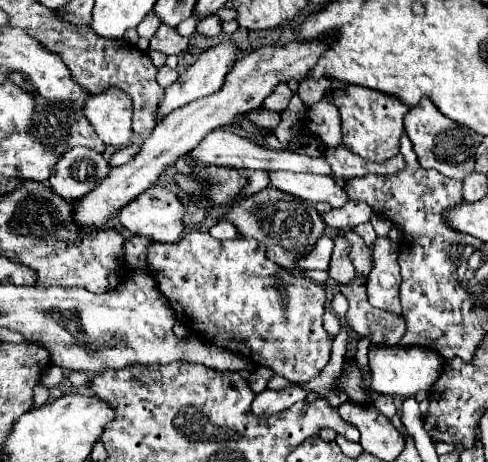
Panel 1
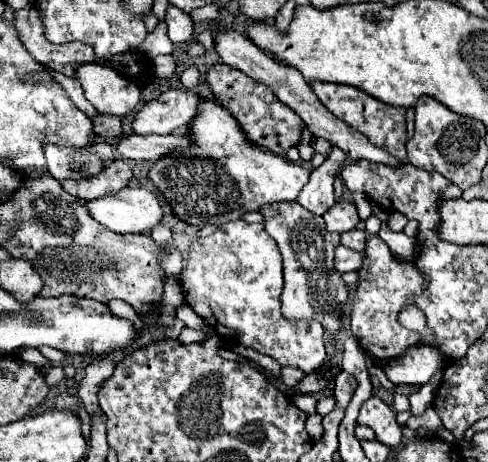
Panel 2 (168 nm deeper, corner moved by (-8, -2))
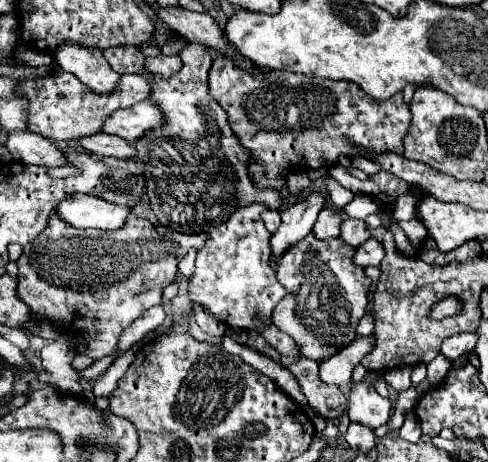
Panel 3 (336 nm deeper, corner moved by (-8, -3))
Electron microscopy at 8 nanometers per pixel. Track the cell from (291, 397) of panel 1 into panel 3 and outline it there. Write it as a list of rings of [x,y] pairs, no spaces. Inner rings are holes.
[[[372,337],[354,339],[350,345],[346,345],[332,357],[320,361],[318,371],[320,371],[322,383],[336,385],[336,387],[348,385],[352,381],[354,367],[360,363],[364,353],[368,353],[368,349],[372,349]]]

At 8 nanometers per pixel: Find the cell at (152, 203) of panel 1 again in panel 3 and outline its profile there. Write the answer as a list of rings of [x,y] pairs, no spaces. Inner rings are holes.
[[[76,193],[70,195],[56,207],[56,213],[76,227],[96,227],[96,229],[122,229],[128,221],[130,207],[106,201],[102,197]]]

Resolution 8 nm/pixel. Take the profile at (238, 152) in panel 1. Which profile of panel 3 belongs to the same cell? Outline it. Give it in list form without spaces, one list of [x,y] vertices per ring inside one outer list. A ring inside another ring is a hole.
[[[98,133],[88,137],[86,141],[80,143],[84,149],[96,155],[112,155],[112,157],[126,157],[126,159],[136,159],[136,149],[132,143],[124,141],[118,135],[108,135],[108,133]]]

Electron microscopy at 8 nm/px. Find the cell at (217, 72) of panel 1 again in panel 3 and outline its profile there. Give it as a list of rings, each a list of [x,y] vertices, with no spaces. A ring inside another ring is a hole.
[[[146,99],[128,109],[118,109],[116,113],[112,113],[112,117],[108,117],[108,121],[104,121],[102,131],[124,137],[130,143],[136,143],[150,129],[156,129],[160,125],[166,125],[164,113],[152,99]]]

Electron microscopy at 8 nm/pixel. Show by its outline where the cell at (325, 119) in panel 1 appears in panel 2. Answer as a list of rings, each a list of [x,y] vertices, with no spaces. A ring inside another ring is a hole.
[[[334,146],[330,158],[322,166],[312,170],[310,180],[300,192],[300,196],[296,198],[296,202],[316,216],[322,216],[328,208],[332,208],[332,204],[336,202],[332,182],[334,182],[334,174],[340,170],[344,160],[346,160],[344,152]]]

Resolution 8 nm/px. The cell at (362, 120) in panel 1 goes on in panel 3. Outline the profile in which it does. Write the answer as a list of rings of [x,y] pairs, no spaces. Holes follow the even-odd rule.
[[[218,55],[212,61],[210,75],[208,75],[208,93],[228,111],[230,123],[234,133],[240,137],[240,143],[248,147],[254,153],[254,163],[266,165],[264,169],[252,167],[252,179],[256,179],[256,185],[260,187],[276,187],[284,189],[286,181],[282,181],[280,173],[282,169],[298,171],[302,165],[306,169],[318,169],[322,165],[336,163],[338,155],[344,155],[344,139],[350,143],[368,147],[376,153],[392,151],[402,153],[402,141],[410,127],[410,109],[400,97],[392,97],[392,101],[372,101],[372,97],[364,95],[364,91],[358,85],[352,85],[348,81],[332,81],[332,79],[320,79],[320,77],[308,77],[302,73],[288,73],[288,71],[240,71],[228,61],[226,57]],[[330,101],[334,103],[334,109],[330,113]],[[264,173],[270,173],[272,179],[268,179]]]

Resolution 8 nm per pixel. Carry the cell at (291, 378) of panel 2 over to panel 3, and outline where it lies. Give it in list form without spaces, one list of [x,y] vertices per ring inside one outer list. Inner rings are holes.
[[[281,356],[280,364],[286,367],[298,381],[302,393],[308,399],[308,405],[318,411],[324,419],[338,419],[346,407],[348,399],[338,387],[324,385],[320,381],[318,363],[303,357],[289,358]]]

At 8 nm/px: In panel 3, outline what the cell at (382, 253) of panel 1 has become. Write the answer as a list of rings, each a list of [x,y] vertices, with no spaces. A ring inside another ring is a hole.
[[[412,193],[412,197],[398,197],[396,199],[396,207],[392,211],[394,219],[396,221],[408,221],[408,219],[414,219],[414,213],[416,213],[416,201],[418,195]]]

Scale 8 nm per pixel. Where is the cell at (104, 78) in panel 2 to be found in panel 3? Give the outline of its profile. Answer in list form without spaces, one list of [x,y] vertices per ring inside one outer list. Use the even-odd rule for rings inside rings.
[[[62,45],[54,59],[62,71],[74,73],[96,95],[110,95],[118,87],[120,75],[112,71],[98,49],[80,49],[80,45]]]

